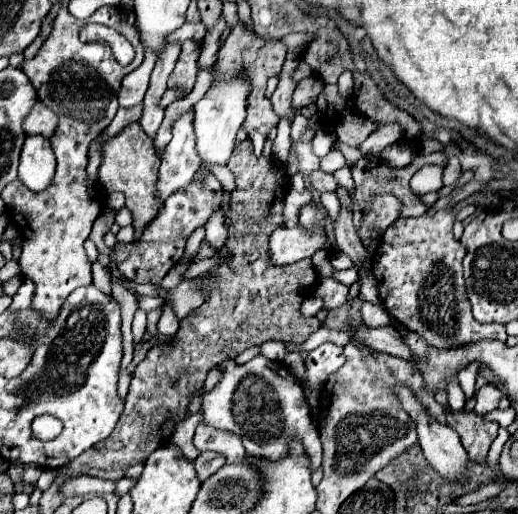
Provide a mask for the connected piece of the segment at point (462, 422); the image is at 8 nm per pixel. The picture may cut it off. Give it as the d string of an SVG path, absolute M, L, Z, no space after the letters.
M445 407L445 411L447 411L447 425L459 433L461 443L469 453L469 459L475 463L485 463L487 451L493 439L497 437L499 423L483 421L483 417L477 415L475 411L461 409L455 413L449 407Z

